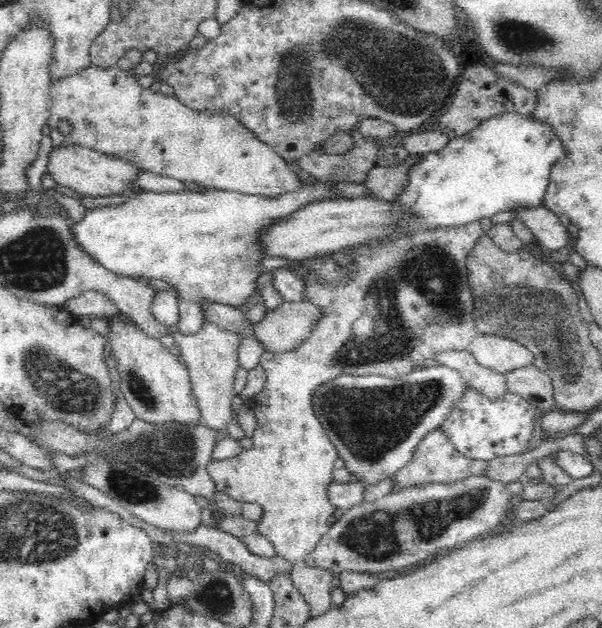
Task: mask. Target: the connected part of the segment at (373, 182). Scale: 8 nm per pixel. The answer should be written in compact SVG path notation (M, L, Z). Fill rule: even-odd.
M408 156L406 161L399 166L375 165L367 173L365 179L368 196L382 201L393 201L406 187L409 169L415 161L416 159Z

